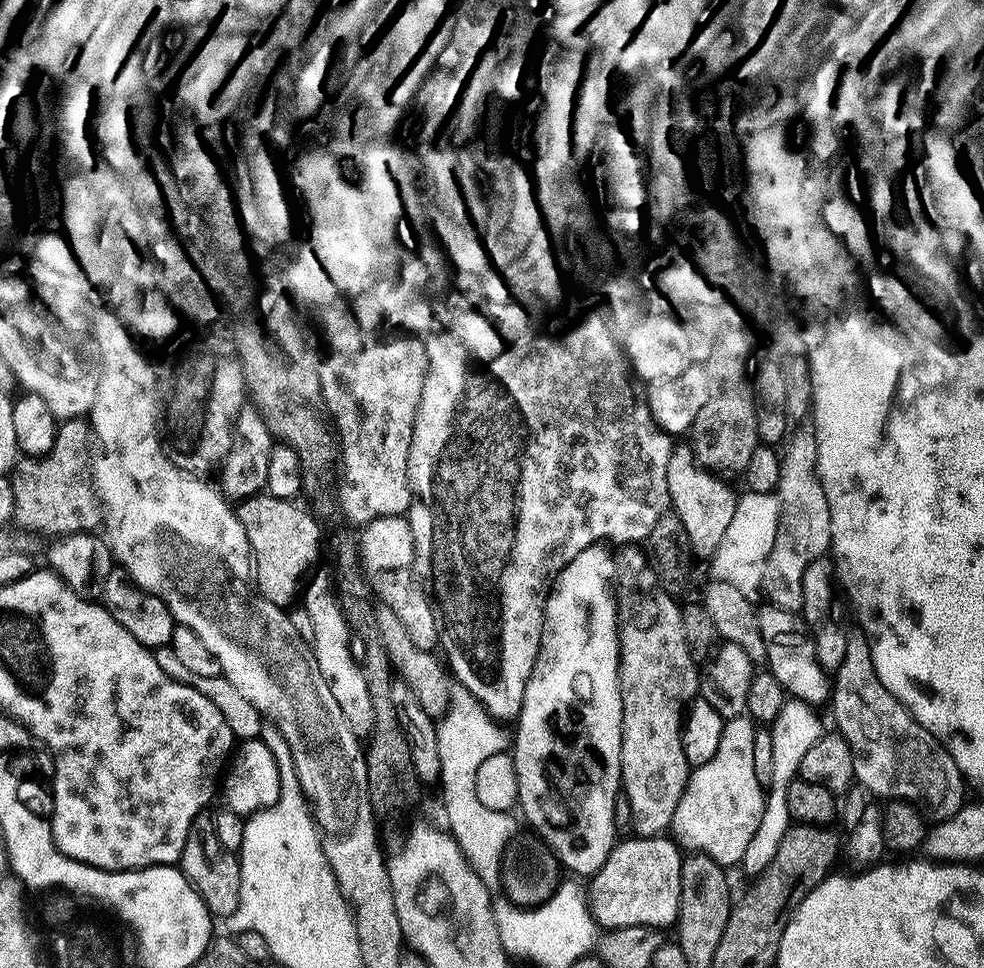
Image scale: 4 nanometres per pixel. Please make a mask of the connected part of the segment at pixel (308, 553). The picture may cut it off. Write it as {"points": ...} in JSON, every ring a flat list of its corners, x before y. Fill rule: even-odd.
{"points":[[261,494,241,503,238,508,241,524,245,527,252,548,259,588,265,596,281,606,288,606,296,595,301,595,306,580,304,575,309,571,308,576,313,571,312,563,320,556,320,524,298,505]]}

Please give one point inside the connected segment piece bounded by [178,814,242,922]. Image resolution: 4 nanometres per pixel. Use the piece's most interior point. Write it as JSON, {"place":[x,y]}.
{"place":[216,874]}

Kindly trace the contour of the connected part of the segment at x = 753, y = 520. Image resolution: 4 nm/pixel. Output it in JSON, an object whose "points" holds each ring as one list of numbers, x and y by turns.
{"points":[[748,492,736,501,734,520,730,522,730,530,726,530,726,538,722,538,722,546,718,546,718,554,714,561,717,581,738,586,742,594,759,597,759,584,765,583,770,572,772,551,778,538,780,525,780,497,776,494,754,494]]}

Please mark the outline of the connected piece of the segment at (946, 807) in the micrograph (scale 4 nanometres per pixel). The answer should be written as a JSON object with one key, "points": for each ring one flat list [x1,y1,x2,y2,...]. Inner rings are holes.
{"points":[[856,626,849,631,846,642,846,658,842,658,842,666,834,673,834,687,830,692,830,709,836,715,835,731,844,737,854,756,855,783,864,784,868,792,881,792,885,801,907,800,909,804,919,808,929,821,939,822,954,818,958,810,964,807,966,797,964,775,958,770,954,758,940,741,935,740,926,729,882,686,882,678,878,678,878,670,874,670,874,654,870,650,868,635,863,628]]}

